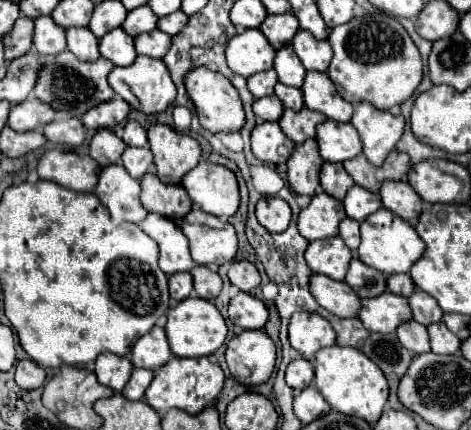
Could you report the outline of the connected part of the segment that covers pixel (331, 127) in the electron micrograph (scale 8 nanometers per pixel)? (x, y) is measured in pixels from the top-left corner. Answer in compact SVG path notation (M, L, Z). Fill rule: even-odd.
M326 119L316 127L316 141L324 161L346 161L362 153L362 143L352 123L336 123Z

